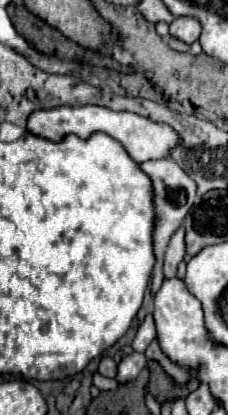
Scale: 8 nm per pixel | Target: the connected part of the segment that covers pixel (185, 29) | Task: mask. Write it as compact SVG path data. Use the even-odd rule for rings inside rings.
M176 17L170 23L170 35L184 41L186 45L192 45L194 41L198 41L200 37L200 23L192 17Z

